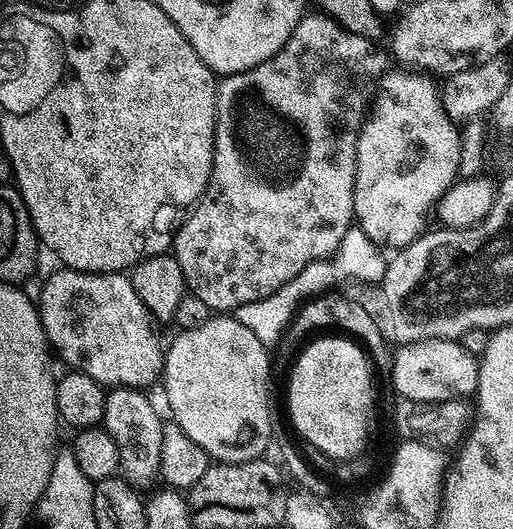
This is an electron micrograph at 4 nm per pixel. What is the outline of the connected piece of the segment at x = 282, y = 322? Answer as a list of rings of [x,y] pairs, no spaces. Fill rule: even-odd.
[[[352,227],[345,231],[337,251],[332,253],[328,260],[309,262],[297,275],[293,275],[293,279],[277,287],[273,295],[265,295],[265,299],[257,299],[253,303],[237,307],[233,311],[233,316],[245,327],[249,327],[249,331],[253,331],[253,335],[257,335],[257,339],[261,339],[263,345],[278,346],[283,339],[283,332],[287,330],[287,324],[295,318],[296,311],[307,298],[317,297],[344,283],[362,283],[367,287],[378,286],[387,270],[388,260],[388,254],[380,246],[375,245],[365,231]]]

